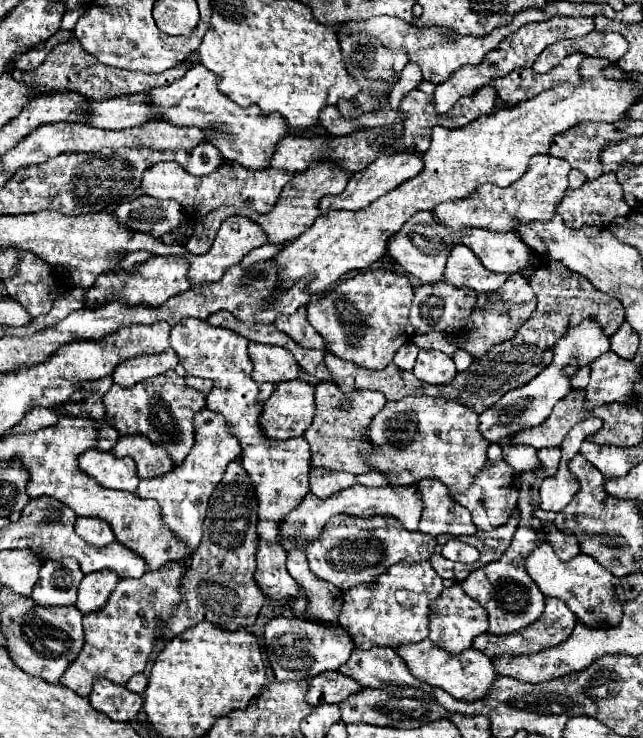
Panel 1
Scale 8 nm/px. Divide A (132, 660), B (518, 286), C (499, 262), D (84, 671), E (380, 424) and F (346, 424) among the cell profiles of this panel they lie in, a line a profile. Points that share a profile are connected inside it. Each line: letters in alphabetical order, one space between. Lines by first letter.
A D
B
C
E
F

